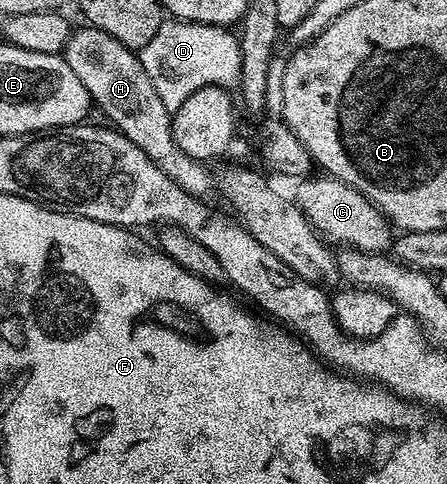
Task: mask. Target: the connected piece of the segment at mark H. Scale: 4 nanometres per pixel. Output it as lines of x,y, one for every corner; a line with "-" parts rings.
91,26
83,27
77,27
69,36
62,55
70,70
82,78
82,86
86,86
92,96
93,105
112,119
109,120
111,127
130,138
130,142
141,148
169,178
178,182
182,190
191,196
207,197
207,192
214,188
213,173
207,172
201,161
189,158
178,142
174,142
172,113
162,106
162,98
158,98
158,90
154,90
154,82
150,82
150,74
146,74
139,55
110,38
110,34

